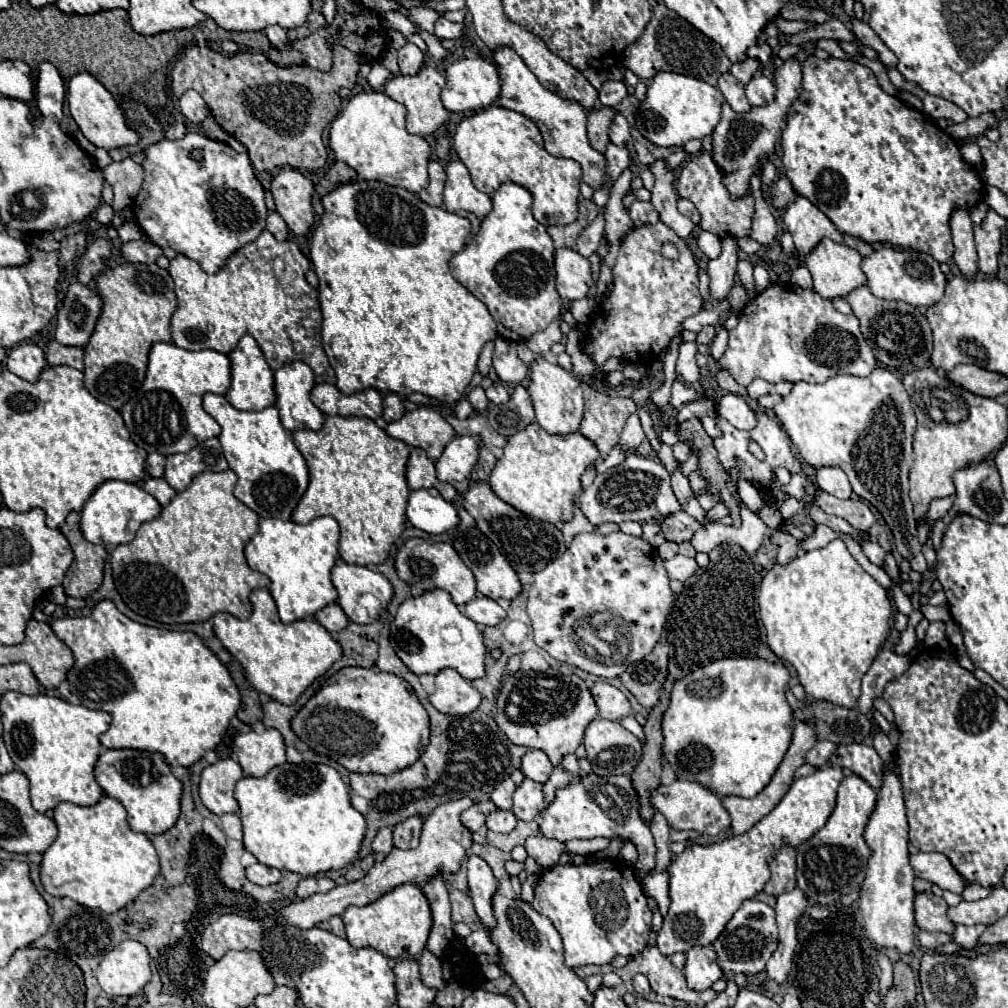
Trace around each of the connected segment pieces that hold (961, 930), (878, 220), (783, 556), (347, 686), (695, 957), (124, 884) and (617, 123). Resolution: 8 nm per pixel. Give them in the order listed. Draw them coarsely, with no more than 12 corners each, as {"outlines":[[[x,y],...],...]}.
{"outlines":[[[958,925],[954,941],[974,949],[986,925]],[[848,59],[782,131],[840,233],[952,259],[984,197],[956,141]],[[774,529],[776,561],[786,565],[798,555],[798,539]],[[334,673],[292,719],[354,773],[420,759],[428,713],[398,675]],[[712,947],[686,953],[688,987],[706,991],[724,977]],[[60,803],[40,865],[54,897],[116,913],[160,859],[124,805]],[[618,113],[612,121],[610,143],[626,145],[630,125]]]}

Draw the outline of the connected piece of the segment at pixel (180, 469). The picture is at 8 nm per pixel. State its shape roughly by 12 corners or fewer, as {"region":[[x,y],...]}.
{"region":[[216,437],[168,455],[164,479],[176,491],[204,471],[226,471]]}

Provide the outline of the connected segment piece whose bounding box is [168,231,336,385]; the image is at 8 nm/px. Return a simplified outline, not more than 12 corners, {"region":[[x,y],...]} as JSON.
{"region":[[270,231],[214,275],[170,261],[172,341],[232,353],[276,371],[322,349],[310,261]]}

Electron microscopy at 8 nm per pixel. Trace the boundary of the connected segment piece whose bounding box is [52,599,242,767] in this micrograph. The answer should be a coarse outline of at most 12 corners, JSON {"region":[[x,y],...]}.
{"region":[[110,599],[52,631],[108,749],[190,767],[240,691],[192,631]]}

